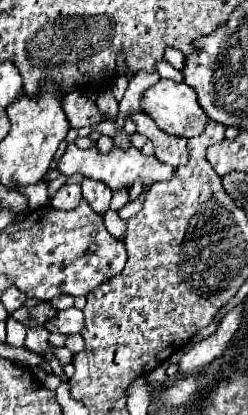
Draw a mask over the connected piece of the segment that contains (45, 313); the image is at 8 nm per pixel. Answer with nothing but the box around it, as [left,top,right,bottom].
[31,303,57,325]

